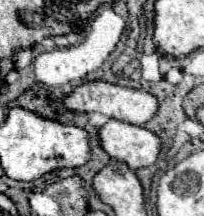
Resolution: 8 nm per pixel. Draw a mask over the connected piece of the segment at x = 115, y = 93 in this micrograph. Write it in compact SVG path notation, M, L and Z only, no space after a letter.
M94 80L94 82L84 82L80 84L66 100L64 100L68 110L76 110L76 112L100 112L108 118L116 118L122 122L130 122L130 124L146 124L150 118L156 116L158 110L158 100L154 94L146 92L146 90L138 90L138 88L126 88L126 86L118 86L118 84L108 84L104 80Z

